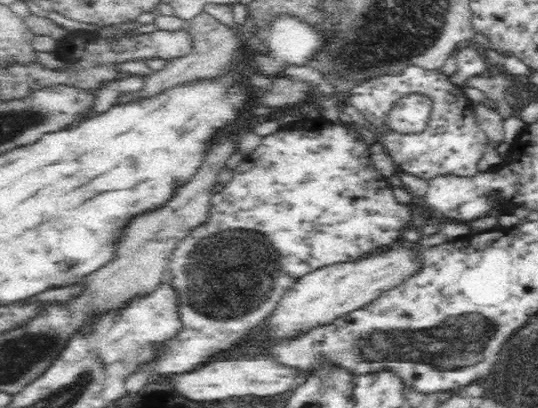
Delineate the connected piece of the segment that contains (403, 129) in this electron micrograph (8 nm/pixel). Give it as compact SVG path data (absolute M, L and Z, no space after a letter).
M420 94L402 98L388 114L386 123L399 133L419 133L428 122L430 102Z

